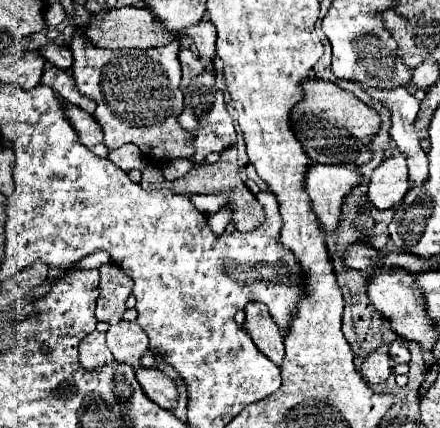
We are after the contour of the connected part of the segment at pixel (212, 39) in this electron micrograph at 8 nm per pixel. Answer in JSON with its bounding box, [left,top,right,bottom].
[184,19,216,69]

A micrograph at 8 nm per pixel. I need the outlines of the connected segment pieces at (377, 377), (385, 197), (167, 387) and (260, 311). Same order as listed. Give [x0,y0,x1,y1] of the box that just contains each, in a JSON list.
[[360,351,390,383],[368,151,408,209],[136,367,178,409],[244,303,284,365]]

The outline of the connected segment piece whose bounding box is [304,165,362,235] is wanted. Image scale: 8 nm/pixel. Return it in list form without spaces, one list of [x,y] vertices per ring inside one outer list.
[[[312,165],[308,169],[304,181],[306,193],[328,235],[334,235],[340,225],[344,197],[360,183],[360,173],[346,165]]]

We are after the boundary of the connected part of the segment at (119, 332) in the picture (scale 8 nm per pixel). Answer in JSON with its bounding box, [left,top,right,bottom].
[106,321,148,367]

